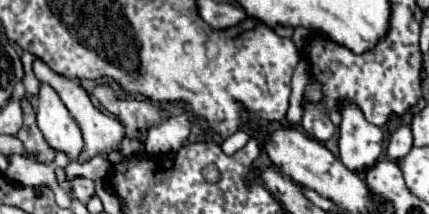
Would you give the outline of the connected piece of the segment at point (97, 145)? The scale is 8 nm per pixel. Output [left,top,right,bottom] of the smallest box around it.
[33,60,123,162]

